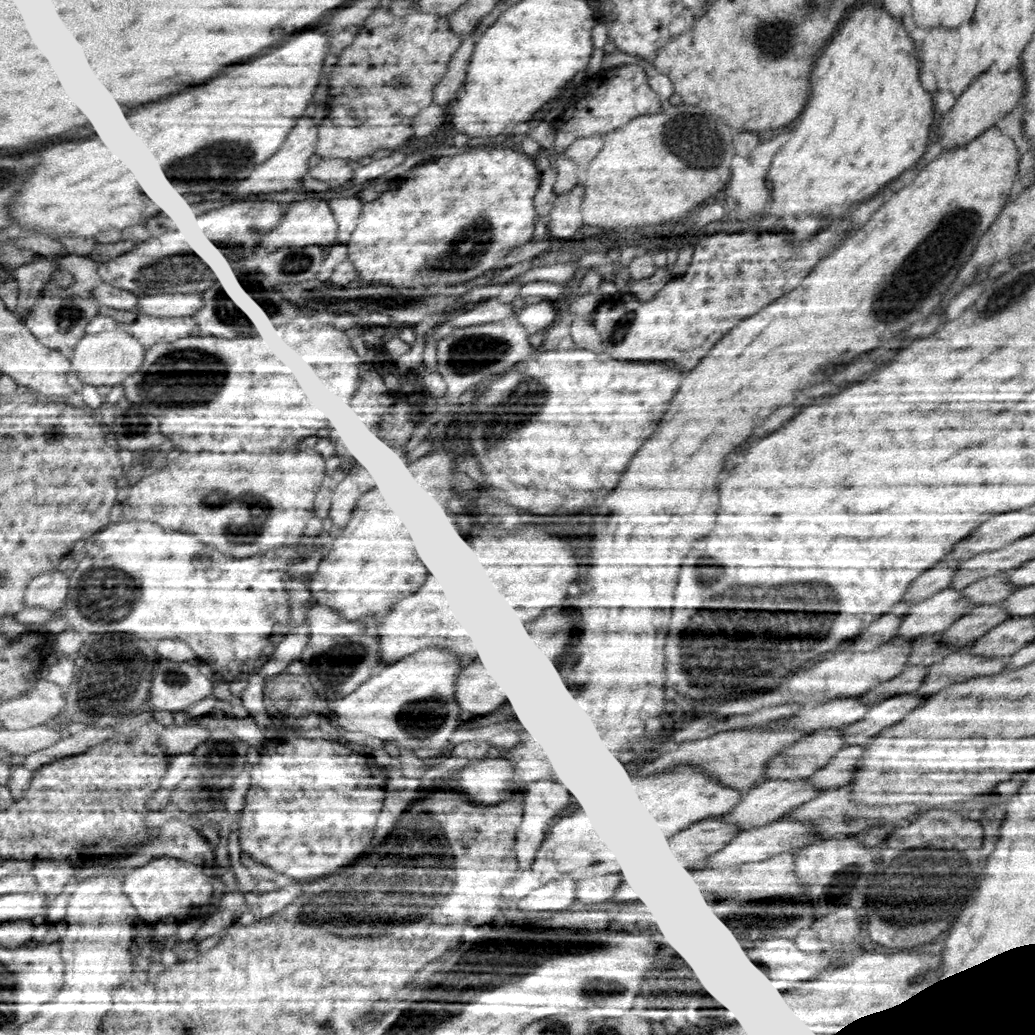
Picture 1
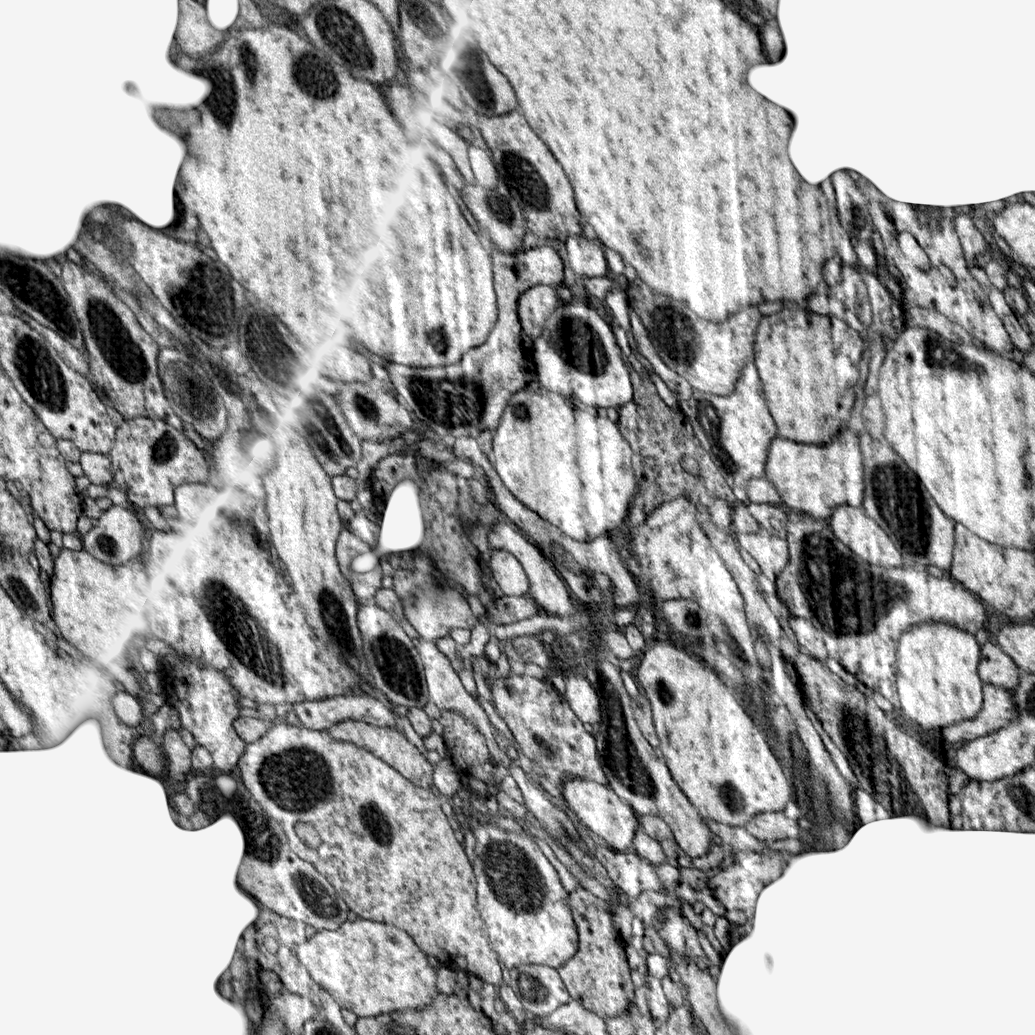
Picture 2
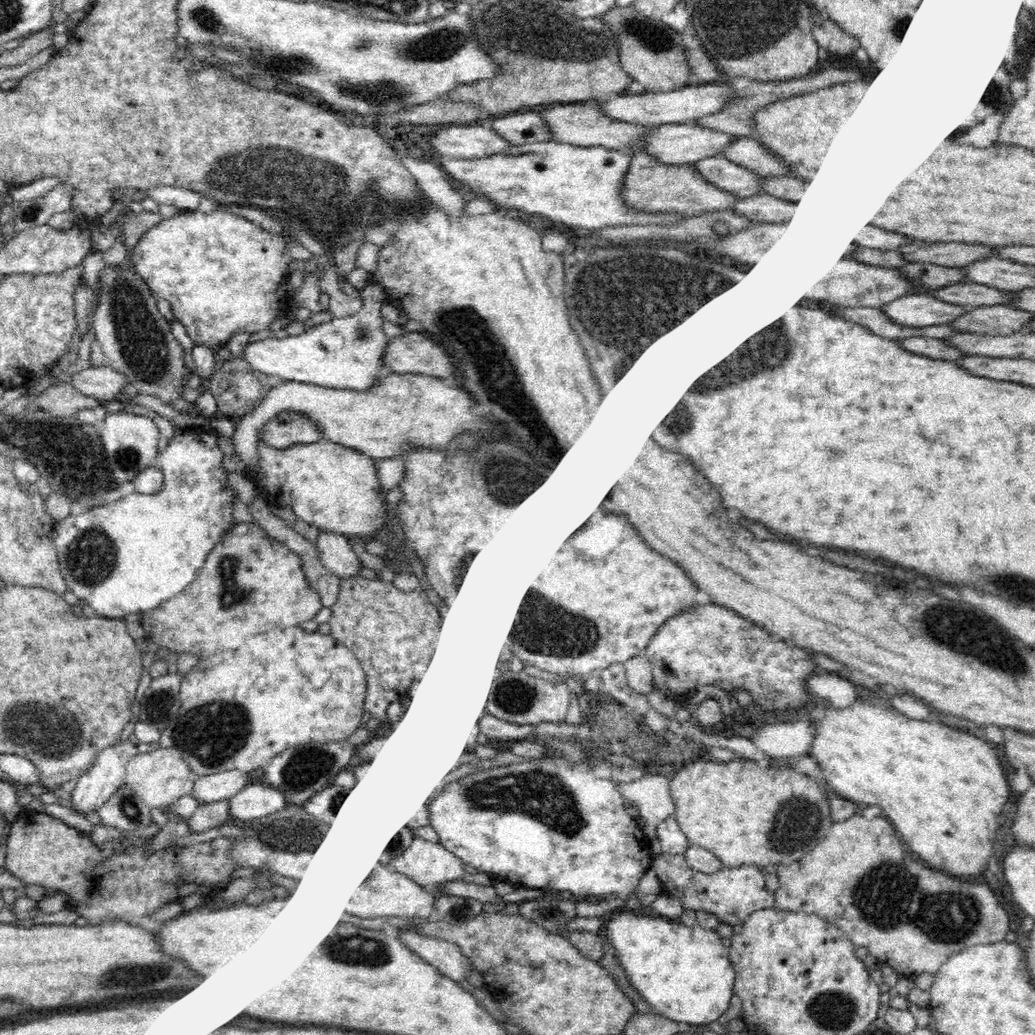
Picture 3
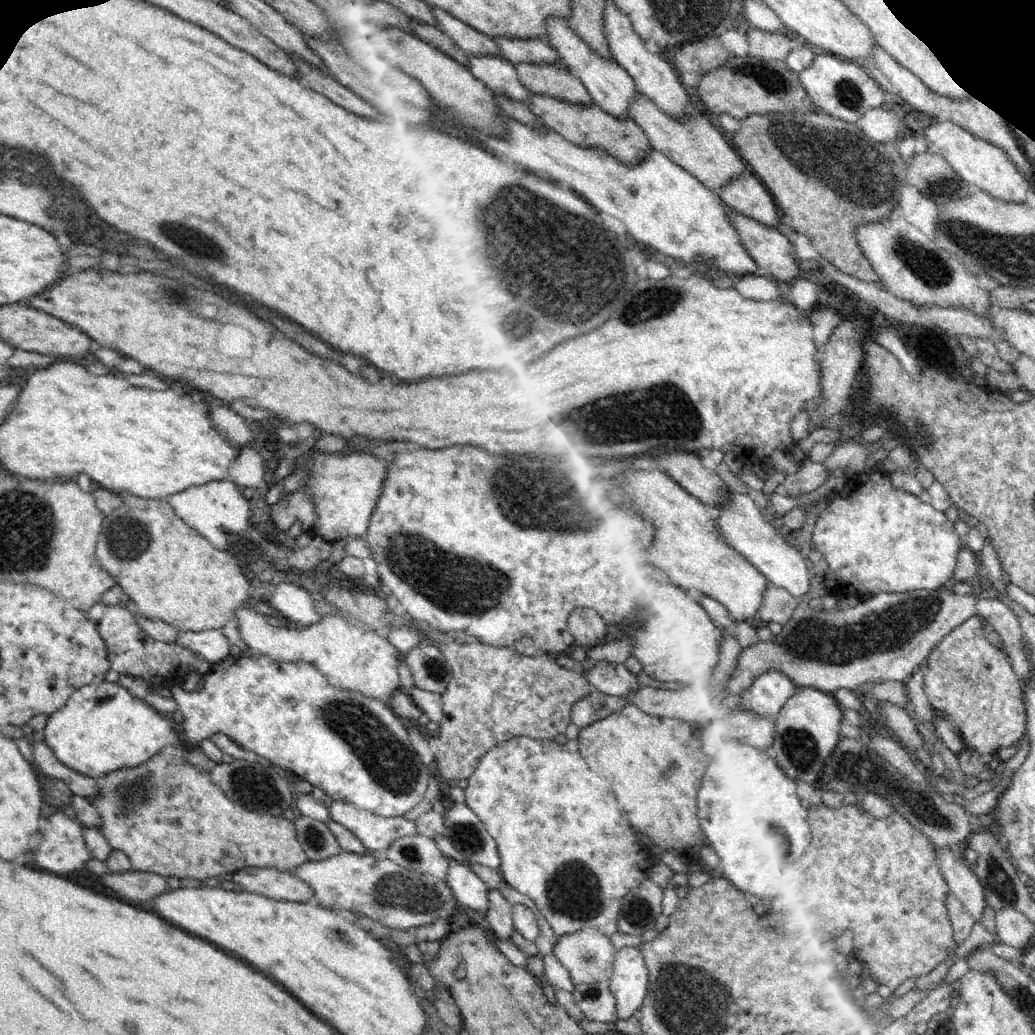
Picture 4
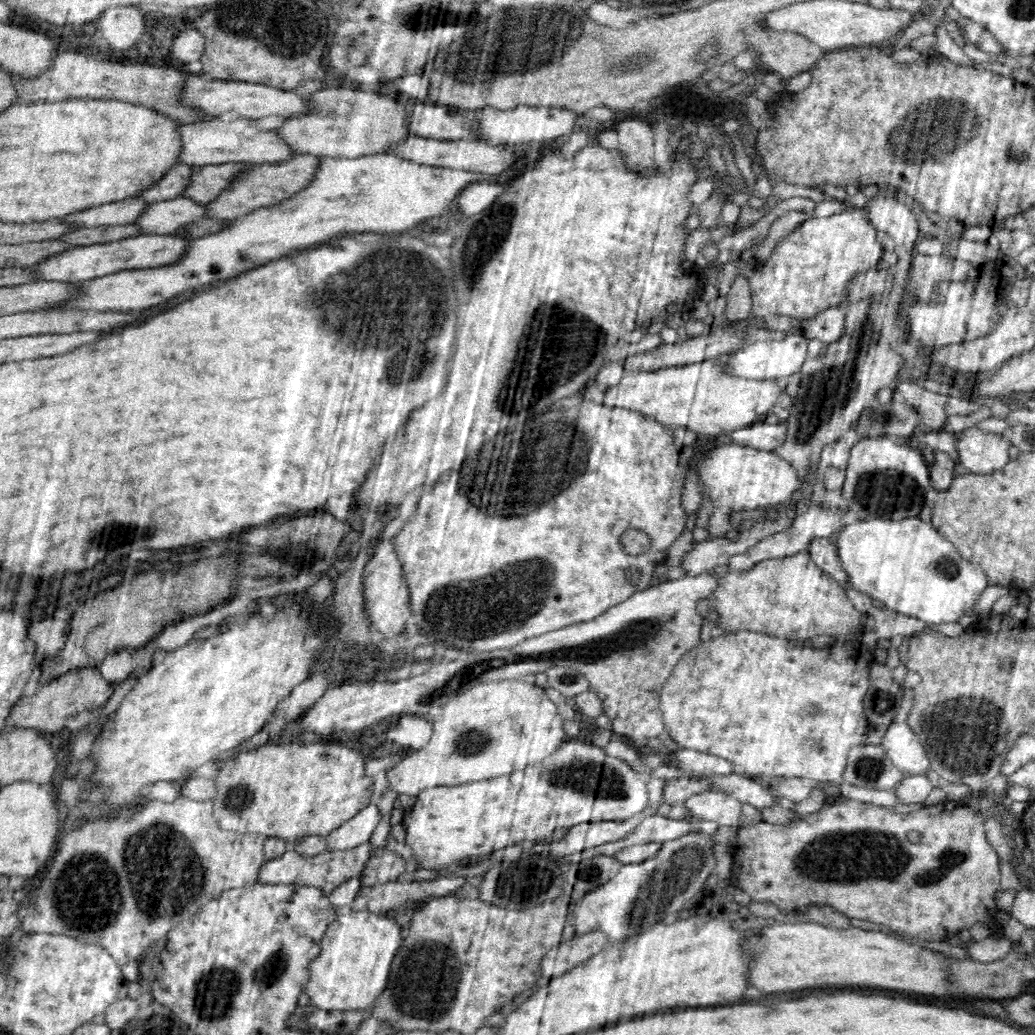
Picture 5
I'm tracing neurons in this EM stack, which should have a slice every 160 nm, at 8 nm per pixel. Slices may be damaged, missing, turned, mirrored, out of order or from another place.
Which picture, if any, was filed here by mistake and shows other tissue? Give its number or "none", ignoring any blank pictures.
2

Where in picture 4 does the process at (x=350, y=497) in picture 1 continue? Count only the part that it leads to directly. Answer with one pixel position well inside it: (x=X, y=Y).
(x=615, y=680)

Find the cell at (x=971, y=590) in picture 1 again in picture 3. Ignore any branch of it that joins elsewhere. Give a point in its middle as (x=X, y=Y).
(x=997, y=319)

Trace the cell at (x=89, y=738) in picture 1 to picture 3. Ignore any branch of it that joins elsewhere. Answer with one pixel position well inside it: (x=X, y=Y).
(x=62, y=400)

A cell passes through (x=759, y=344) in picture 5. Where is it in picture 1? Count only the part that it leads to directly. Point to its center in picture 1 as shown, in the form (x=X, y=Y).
(x=412, y=704)

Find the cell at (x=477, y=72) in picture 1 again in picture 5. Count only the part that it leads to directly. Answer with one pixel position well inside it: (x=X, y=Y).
(x=354, y=965)

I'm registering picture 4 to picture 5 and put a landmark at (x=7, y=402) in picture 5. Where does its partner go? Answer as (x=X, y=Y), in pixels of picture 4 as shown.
(x=241, y=85)

